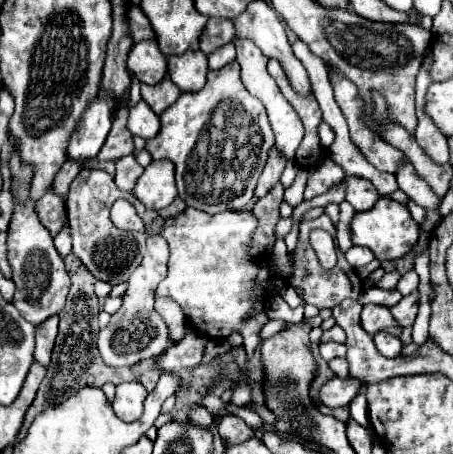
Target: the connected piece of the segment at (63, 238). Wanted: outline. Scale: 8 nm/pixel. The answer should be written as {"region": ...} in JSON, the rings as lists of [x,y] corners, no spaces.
{"region":[[[65,225],[63,229],[61,229],[61,233],[55,237],[55,249],[57,249],[57,253],[65,259],[69,253],[71,253],[71,239],[69,239],[69,227]]]}

